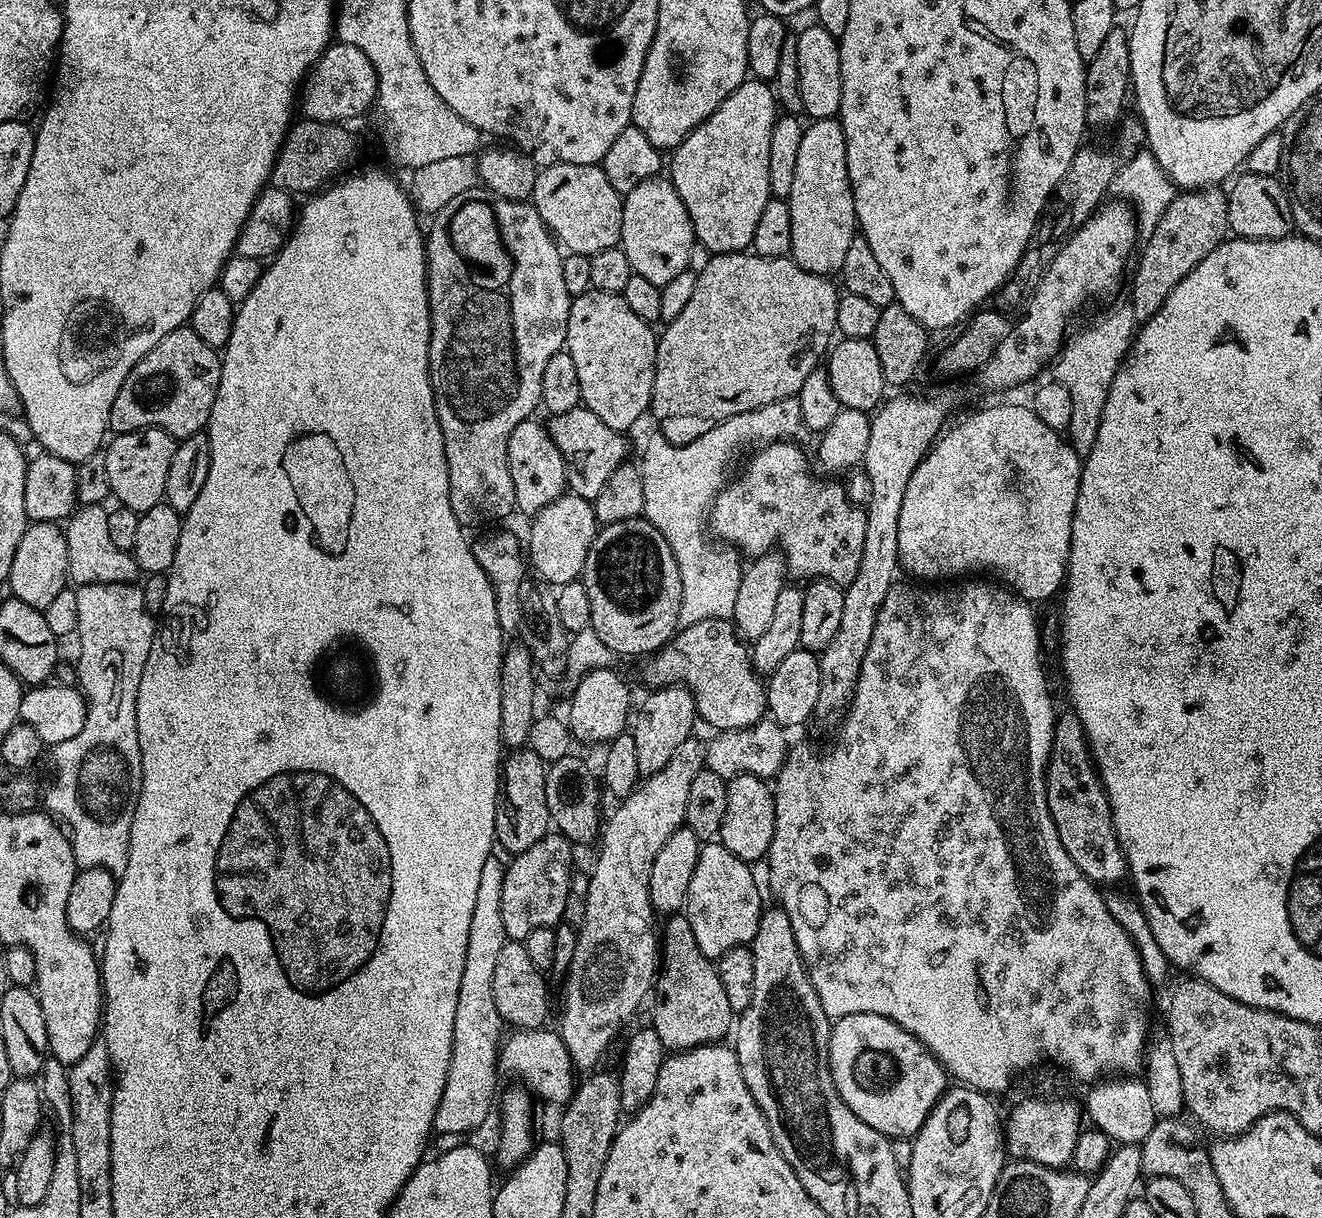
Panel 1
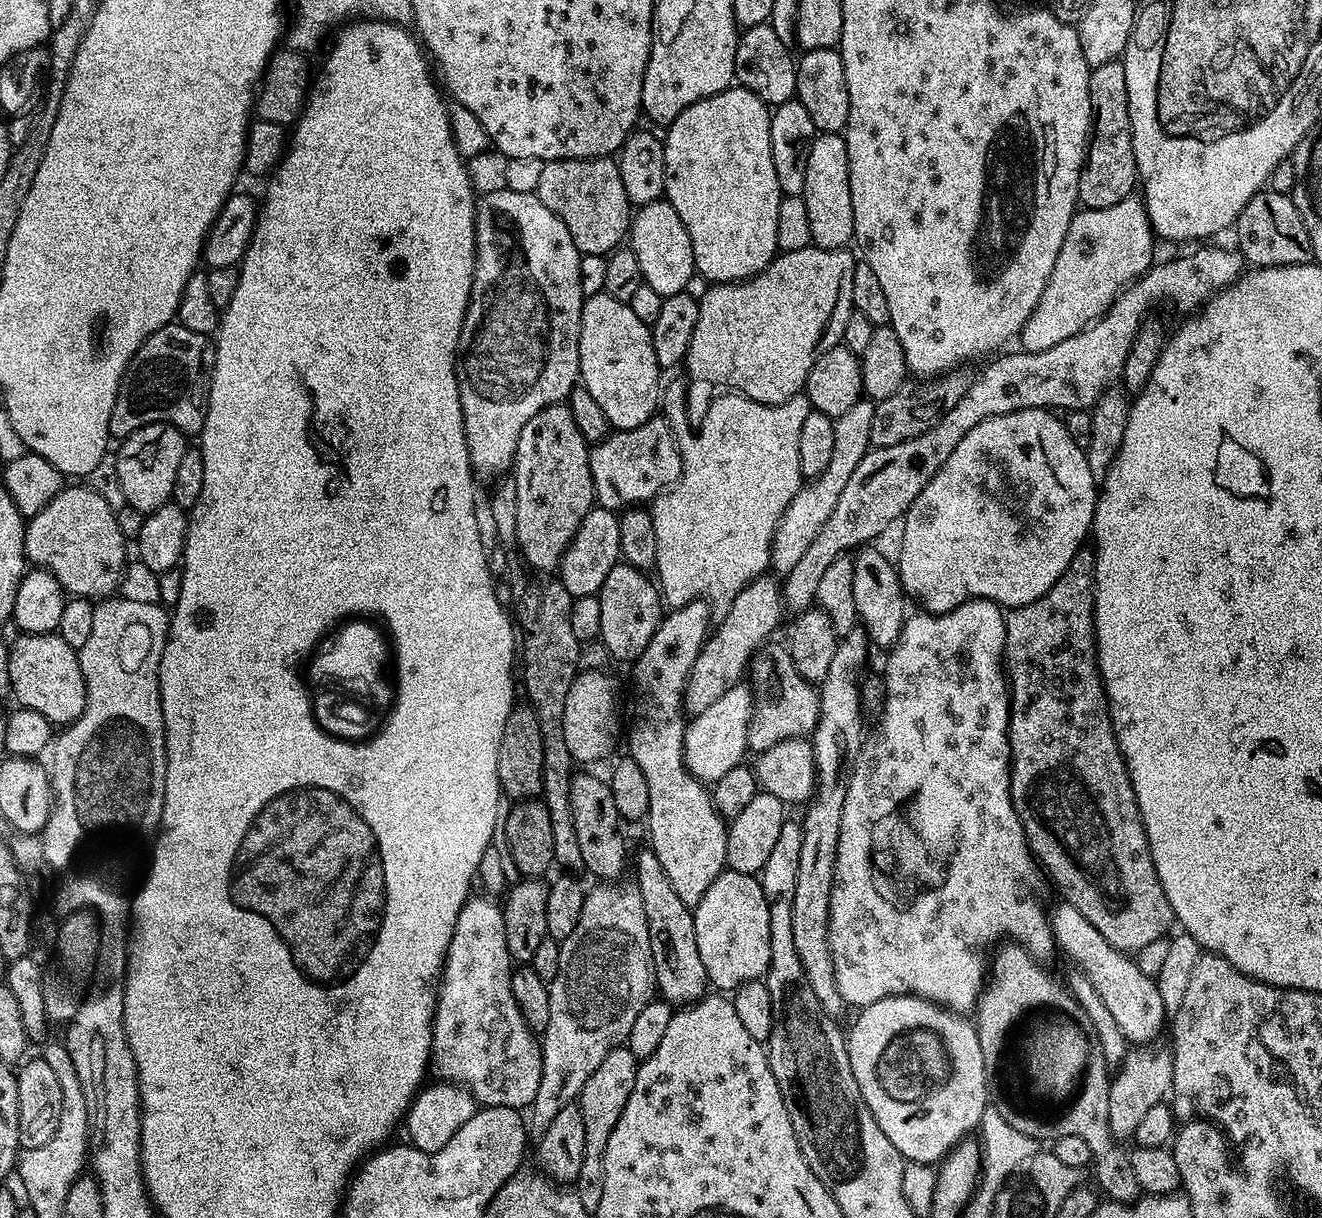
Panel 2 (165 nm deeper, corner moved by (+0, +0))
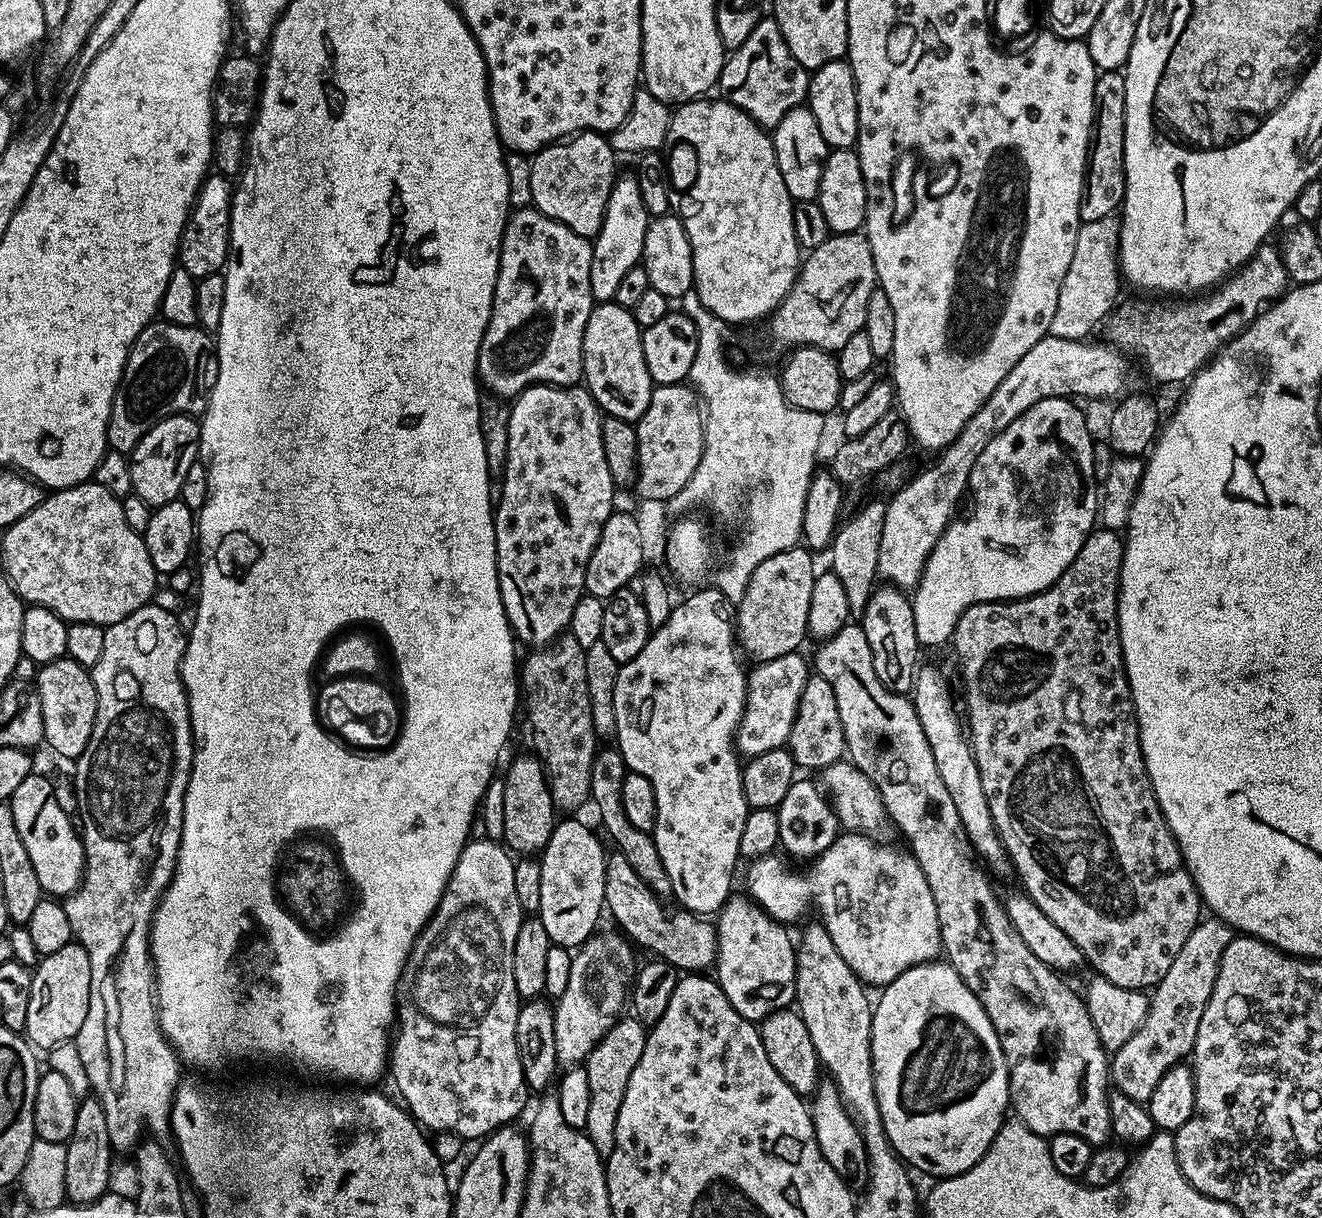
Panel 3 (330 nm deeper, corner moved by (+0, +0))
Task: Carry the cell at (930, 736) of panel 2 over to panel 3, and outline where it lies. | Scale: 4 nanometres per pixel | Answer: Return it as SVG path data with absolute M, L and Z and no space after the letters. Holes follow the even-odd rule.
M845 831L836 837L836 841L822 855L811 861L809 868L812 869L805 876L787 868L779 860L779 855L763 856L747 865L747 895L785 926L792 926L803 914L804 908L816 904L820 911L819 919L826 926L830 938L834 938L838 954L846 958L846 966L854 970L856 977L868 986L889 984L898 978L898 974L914 966L933 963L942 952L938 906L934 902L934 894L930 894L930 886L911 851L892 846L888 842L871 840L861 832Z

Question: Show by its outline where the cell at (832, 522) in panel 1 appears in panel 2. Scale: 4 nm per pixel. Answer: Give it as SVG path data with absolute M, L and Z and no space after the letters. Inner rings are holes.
M864 546L854 556L854 602L856 615L868 633L869 641L883 650L891 649L898 642L900 631L906 619L904 588L900 585L900 574L895 563L892 564L879 552L876 546Z

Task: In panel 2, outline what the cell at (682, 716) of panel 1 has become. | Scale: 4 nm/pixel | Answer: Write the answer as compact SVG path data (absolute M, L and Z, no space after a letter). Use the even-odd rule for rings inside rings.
M765 574L751 580L734 602L723 613L720 625L715 625L714 631L704 641L704 648L694 662L684 687L684 711L689 717L702 714L726 694L735 684L745 679L752 663L752 657L769 643L772 631L780 624L780 619L786 616L782 588L779 583L771 580L771 575Z

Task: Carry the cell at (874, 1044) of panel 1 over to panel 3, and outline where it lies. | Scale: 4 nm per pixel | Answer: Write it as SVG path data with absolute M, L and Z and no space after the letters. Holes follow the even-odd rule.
M933 962L930 964L919 964L894 978L894 982L883 985L880 1001L875 1001L872 1010L872 1037L870 1038L870 1050L872 1051L872 1065L874 1066L874 1090L878 1098L878 1110L882 1114L882 1126L886 1130L886 1138L892 1143L896 1155L904 1161L909 1169L917 1168L925 1172L931 1178L943 1178L945 1176L957 1176L970 1166L974 1166L990 1150L990 1142L998 1134L1006 1117L1010 1112L1010 1082L1008 1081L1008 1059L1002 1050L1002 1042L999 1034L994 1030L982 1002L976 996L970 986L958 973L952 969L947 962Z

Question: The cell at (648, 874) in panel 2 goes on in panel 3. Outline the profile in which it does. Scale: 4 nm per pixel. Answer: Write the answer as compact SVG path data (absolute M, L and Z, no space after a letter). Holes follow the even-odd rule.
M615 746L601 747L596 753L590 774L591 803L596 803L600 820L604 823L609 838L620 847L619 859L630 862L634 874L638 874L638 878L642 878L642 882L646 882L653 892L671 893L670 878L666 874L666 866L662 866L662 858L658 854L658 846L652 841L652 834L638 830L638 826L631 824L630 818L626 818L626 810L622 808L622 782L628 774L628 767L624 764L624 755L620 753L620 749Z

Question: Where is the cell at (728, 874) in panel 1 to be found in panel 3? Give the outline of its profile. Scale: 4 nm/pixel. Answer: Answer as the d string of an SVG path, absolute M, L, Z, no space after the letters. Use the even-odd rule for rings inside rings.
M729 896L714 920L718 938L714 979L722 994L730 998L730 1006L734 1006L742 1018L759 1022L770 1014L787 1009L795 1001L796 944L785 925L759 904L741 896Z

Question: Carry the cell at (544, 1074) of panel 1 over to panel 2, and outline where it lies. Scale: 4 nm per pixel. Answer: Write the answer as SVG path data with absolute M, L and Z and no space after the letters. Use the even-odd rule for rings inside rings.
M473 895L462 906L454 934L450 938L448 954L438 977L436 1012L432 1016L431 1067L441 1081L459 1084L468 1089L477 1105L493 1108L506 1106L524 1110L531 1105L542 1082L542 1048L528 1023L514 1002L512 973L514 961L506 946L504 909L487 895Z

